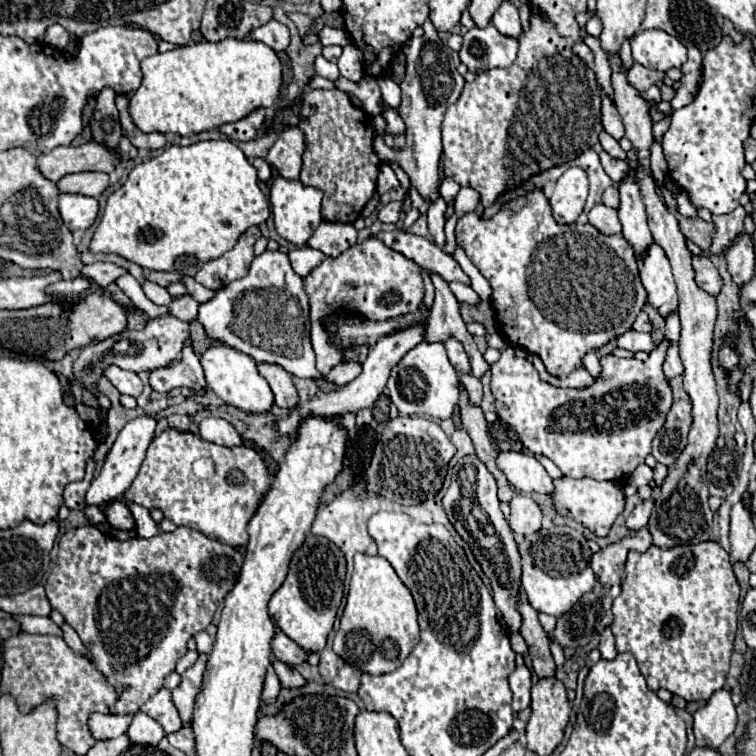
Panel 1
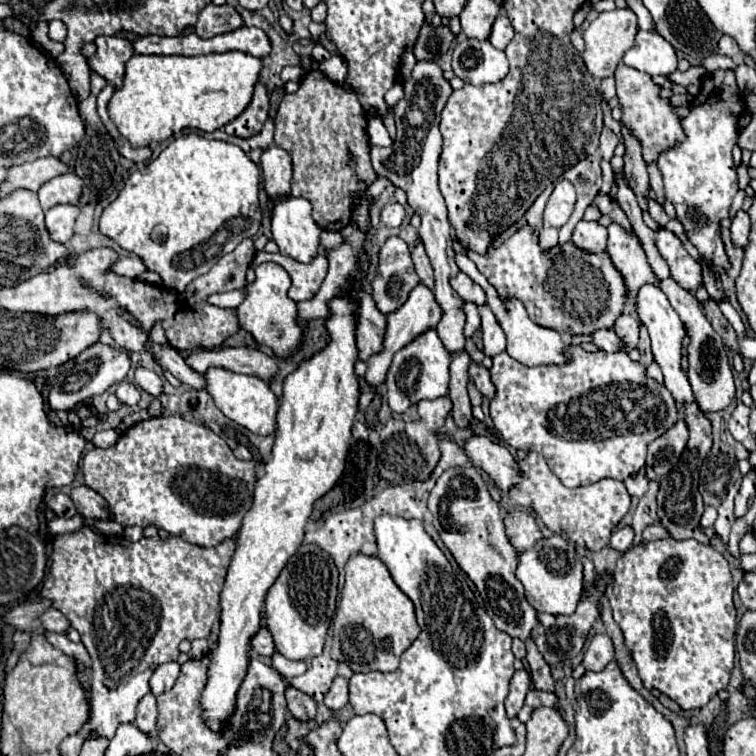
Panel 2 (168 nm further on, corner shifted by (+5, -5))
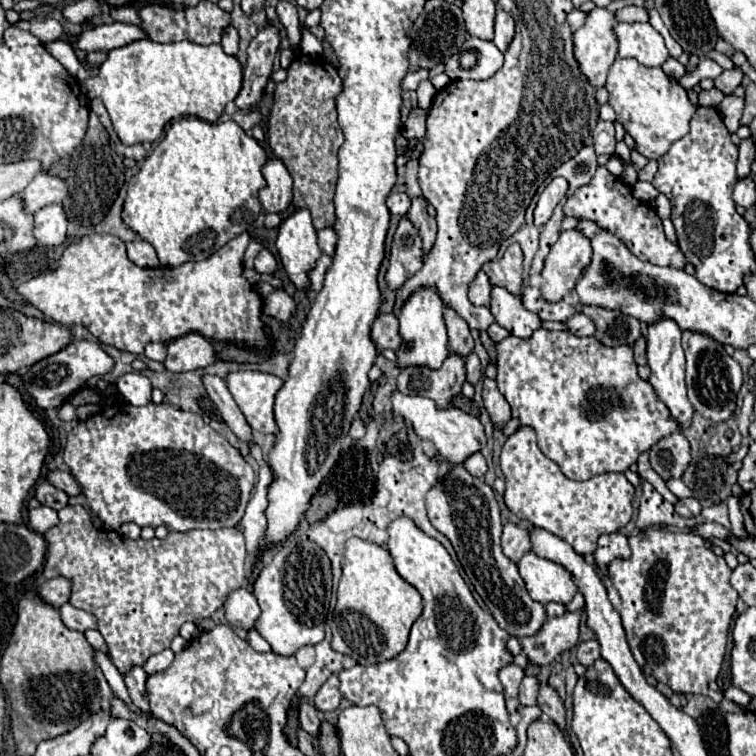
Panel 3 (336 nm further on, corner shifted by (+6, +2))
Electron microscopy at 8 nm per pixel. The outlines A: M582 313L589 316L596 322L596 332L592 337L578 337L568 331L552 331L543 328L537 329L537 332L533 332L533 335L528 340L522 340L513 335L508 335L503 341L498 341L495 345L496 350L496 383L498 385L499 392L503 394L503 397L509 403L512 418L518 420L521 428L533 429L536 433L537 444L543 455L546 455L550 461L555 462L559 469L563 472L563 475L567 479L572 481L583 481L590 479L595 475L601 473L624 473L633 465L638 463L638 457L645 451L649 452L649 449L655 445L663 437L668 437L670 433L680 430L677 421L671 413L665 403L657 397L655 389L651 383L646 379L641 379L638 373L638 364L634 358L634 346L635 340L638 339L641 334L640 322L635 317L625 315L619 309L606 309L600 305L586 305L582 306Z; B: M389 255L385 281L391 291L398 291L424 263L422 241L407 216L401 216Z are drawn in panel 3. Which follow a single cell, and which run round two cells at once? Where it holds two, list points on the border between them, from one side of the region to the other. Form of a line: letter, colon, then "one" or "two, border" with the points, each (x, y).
A: two, border (593, 336), (602, 344), (608, 346), (620, 344), (631, 346)
B: one

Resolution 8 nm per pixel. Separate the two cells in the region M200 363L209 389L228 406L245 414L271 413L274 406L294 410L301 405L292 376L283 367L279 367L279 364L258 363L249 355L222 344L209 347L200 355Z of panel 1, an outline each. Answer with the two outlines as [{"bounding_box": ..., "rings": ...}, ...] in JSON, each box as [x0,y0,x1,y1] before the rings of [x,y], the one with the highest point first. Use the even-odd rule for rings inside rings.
[{"bounding_box":[200,345,274,414],"rings":[[[228,345],[209,347],[200,355],[200,363],[207,380],[207,386],[228,406],[233,406],[245,414],[271,413],[274,407],[274,396],[269,388],[269,383],[260,375],[258,362],[249,355],[236,351]]]},{"bounding_box":[258,363,301,410],"rings":[[[258,363],[258,368],[260,375],[269,383],[274,396],[274,406],[294,410],[301,405],[292,376],[283,367],[279,367],[279,364]]]}]

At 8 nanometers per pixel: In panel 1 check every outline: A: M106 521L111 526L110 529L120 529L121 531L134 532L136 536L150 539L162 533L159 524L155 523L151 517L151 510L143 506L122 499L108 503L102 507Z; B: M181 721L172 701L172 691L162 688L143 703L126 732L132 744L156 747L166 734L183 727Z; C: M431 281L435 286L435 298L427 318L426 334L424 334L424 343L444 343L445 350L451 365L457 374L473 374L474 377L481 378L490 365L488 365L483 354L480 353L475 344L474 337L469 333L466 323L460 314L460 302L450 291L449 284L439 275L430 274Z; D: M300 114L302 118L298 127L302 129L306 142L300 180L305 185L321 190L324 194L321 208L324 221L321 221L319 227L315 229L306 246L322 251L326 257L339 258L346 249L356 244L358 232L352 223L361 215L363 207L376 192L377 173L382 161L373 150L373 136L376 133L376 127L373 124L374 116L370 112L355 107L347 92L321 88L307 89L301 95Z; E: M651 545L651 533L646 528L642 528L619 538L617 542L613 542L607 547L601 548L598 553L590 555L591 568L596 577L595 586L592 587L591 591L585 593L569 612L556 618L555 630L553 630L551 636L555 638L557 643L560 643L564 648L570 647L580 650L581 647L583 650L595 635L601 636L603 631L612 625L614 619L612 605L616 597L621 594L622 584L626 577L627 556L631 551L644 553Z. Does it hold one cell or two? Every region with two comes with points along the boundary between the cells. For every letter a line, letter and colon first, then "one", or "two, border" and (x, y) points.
A: two, border (123, 499), (134, 519), (134, 531)
B: two, border (140, 712), (145, 712), (151, 716), (166, 733)
C: two, border (444, 343), (452, 336), (462, 344), (468, 361), (471, 364), (472, 373)
D: two, border (324, 221), (338, 221), (351, 223)
E: one

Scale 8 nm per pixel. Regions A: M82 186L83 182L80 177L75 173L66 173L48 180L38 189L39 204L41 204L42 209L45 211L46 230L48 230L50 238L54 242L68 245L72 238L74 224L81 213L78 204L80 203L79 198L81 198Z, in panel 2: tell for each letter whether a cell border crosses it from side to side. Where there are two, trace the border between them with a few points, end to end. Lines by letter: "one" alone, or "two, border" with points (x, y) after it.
A: two, border (77, 205), (58, 203), (44, 210)

